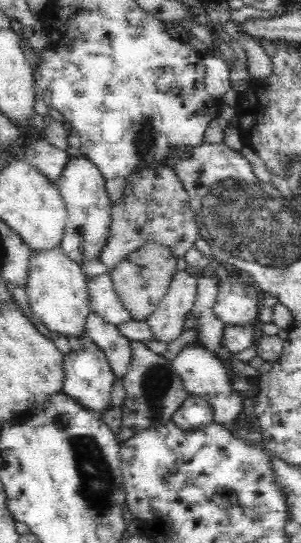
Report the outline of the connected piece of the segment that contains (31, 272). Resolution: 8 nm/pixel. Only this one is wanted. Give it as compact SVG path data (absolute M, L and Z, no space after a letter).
M61 244L50 249L31 249L28 255L27 279L23 288L32 315L50 331L66 336L76 336L85 331L88 289L82 276L81 265L64 253Z

